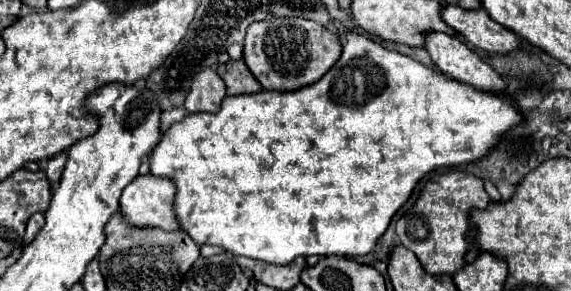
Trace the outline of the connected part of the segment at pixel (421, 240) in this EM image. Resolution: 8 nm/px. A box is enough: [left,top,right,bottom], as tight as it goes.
[397,170,491,274]

